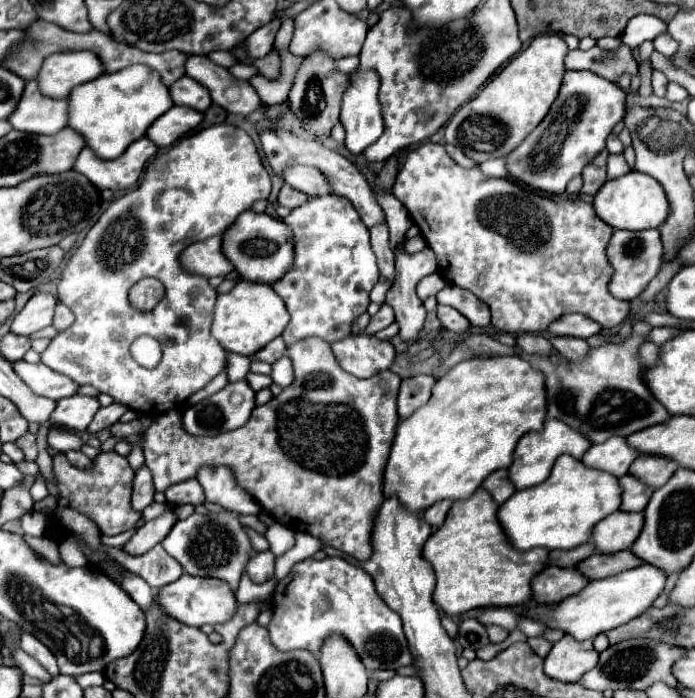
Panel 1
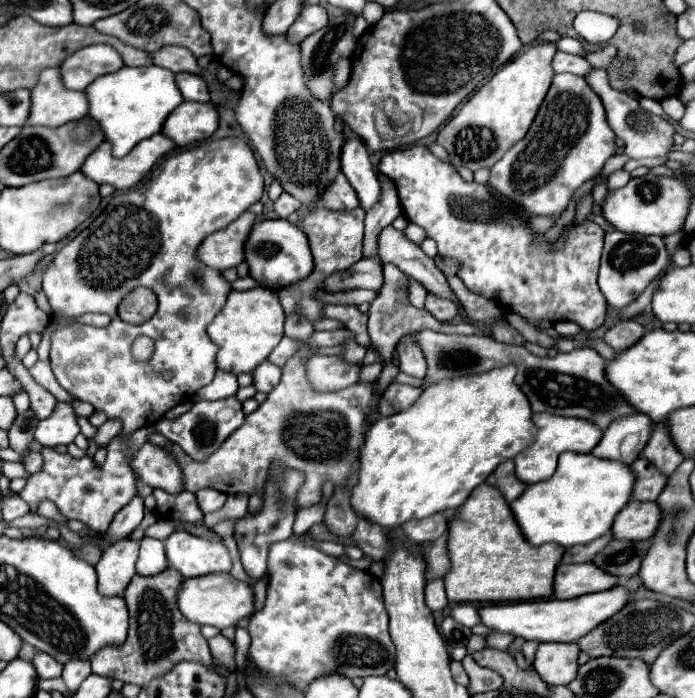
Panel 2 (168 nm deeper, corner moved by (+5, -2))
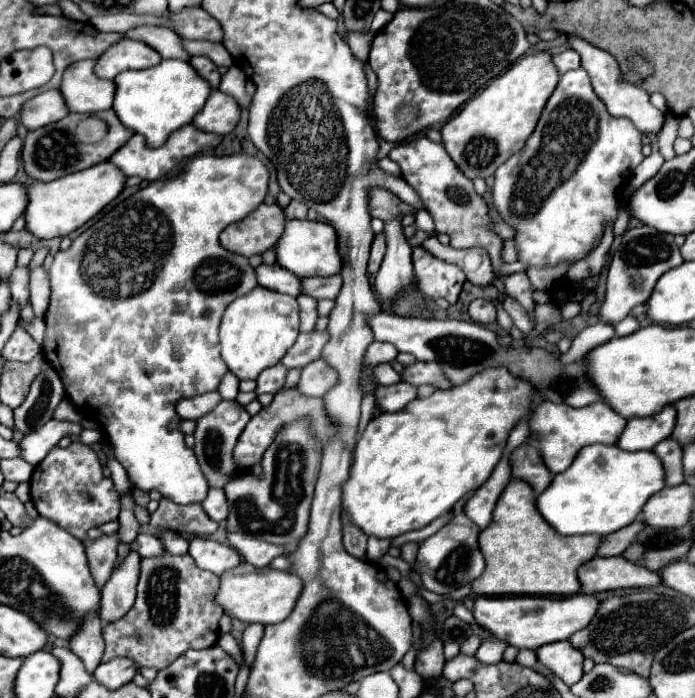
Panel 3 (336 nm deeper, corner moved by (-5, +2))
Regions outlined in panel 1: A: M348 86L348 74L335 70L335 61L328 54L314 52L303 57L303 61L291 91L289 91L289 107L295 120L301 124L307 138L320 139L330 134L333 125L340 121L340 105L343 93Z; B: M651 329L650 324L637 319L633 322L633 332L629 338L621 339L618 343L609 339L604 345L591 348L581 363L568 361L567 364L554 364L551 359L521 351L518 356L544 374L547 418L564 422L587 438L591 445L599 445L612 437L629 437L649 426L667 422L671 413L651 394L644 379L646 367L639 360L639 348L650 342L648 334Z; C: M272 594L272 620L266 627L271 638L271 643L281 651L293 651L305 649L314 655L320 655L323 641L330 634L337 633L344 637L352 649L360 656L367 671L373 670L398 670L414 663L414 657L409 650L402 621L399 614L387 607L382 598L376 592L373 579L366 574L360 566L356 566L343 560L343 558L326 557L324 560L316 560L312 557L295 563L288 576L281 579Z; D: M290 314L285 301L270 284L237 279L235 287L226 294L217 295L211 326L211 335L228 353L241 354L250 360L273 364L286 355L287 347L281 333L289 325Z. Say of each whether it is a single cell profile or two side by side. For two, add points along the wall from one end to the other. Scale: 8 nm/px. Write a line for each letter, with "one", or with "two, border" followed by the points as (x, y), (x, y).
A: one
B: one
C: one
D: two, border (280, 337), (274, 337), (250, 357)

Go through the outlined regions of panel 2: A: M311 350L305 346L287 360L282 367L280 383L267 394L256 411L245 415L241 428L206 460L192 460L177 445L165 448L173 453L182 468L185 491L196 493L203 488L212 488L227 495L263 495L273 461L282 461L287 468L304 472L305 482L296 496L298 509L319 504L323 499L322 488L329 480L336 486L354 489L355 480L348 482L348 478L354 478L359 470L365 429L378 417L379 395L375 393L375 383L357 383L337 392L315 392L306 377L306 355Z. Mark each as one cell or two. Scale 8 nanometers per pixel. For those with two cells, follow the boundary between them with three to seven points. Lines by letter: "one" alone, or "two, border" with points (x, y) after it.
A: one

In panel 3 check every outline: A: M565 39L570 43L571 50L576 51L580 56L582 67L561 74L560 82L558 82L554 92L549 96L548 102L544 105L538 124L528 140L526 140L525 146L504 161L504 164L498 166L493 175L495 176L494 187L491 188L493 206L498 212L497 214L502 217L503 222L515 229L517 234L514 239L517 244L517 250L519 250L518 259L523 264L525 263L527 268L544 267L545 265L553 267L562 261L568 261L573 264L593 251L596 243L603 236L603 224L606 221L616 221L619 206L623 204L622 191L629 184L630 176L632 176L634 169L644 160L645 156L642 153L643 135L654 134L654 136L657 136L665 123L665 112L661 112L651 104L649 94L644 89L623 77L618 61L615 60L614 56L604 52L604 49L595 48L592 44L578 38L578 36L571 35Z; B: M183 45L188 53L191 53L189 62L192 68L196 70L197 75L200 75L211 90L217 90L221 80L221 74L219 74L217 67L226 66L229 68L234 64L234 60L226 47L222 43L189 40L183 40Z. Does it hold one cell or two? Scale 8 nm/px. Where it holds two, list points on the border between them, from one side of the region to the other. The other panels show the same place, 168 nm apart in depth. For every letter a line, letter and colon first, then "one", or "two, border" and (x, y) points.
A: two, border (583, 67), (593, 91), (605, 105), (607, 111), (614, 116), (627, 117), (642, 135)
B: two, border (191, 56), (197, 54), (205, 55), (217, 66)

